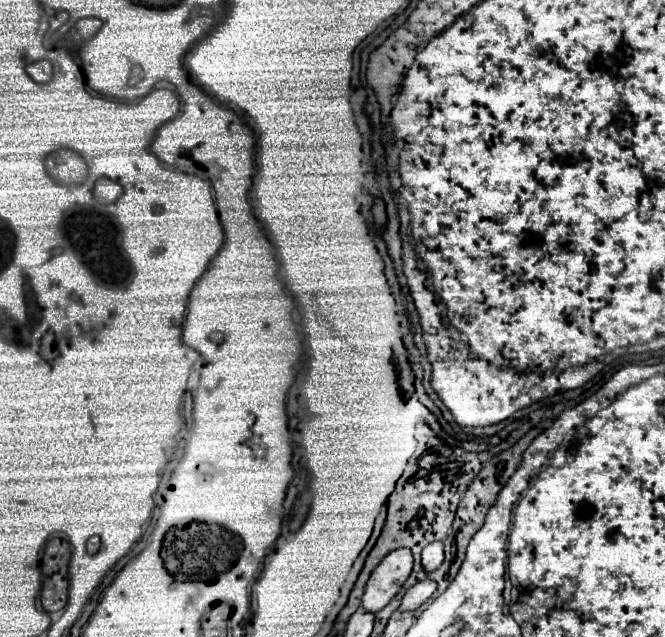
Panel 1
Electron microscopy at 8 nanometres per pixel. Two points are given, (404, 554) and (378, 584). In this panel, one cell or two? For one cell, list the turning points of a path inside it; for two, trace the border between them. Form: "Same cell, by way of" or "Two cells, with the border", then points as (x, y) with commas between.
Same cell, by way of (401, 573)

